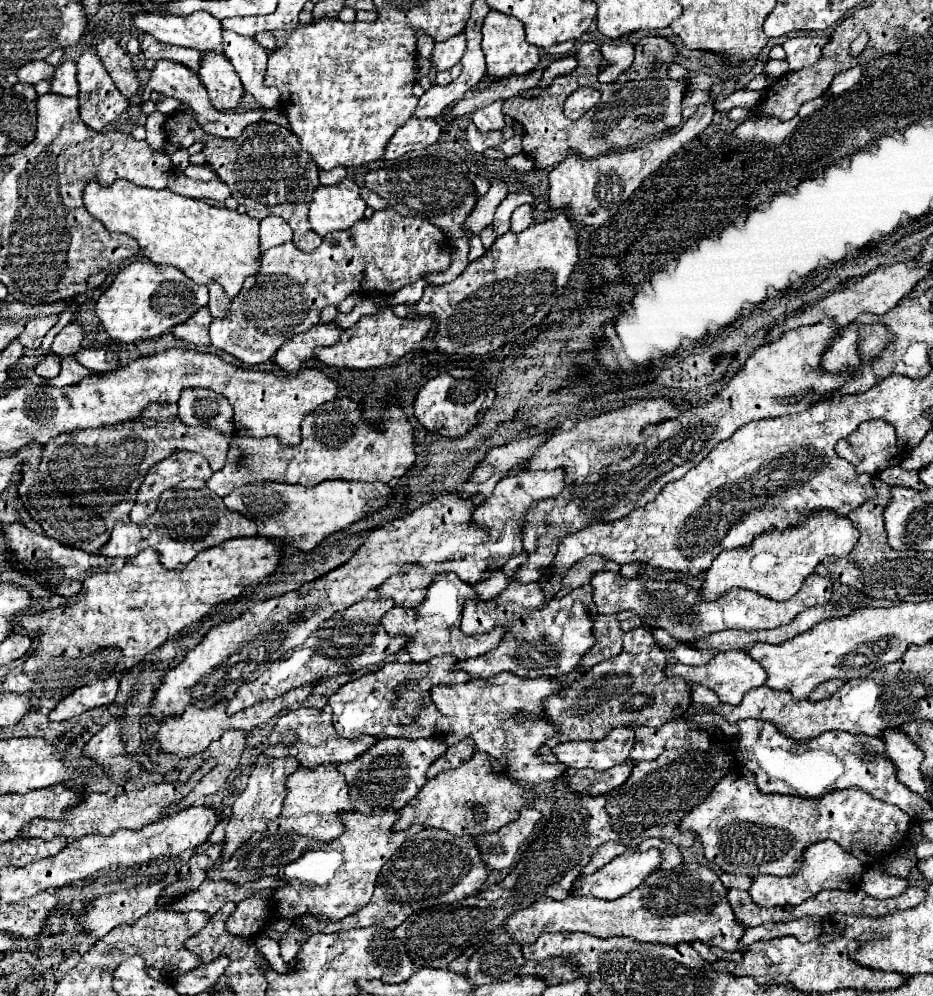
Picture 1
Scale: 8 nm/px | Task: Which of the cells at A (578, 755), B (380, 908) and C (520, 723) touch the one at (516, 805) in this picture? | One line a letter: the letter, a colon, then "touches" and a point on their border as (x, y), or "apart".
A: apart
B: touches (448, 831)
C: touches (497, 761)

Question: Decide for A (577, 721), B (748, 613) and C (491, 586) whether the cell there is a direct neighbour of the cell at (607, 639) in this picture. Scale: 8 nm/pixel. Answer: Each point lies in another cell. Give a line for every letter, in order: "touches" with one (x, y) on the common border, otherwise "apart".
A: touches (618, 653)
B: touches (625, 610)
C: apart

